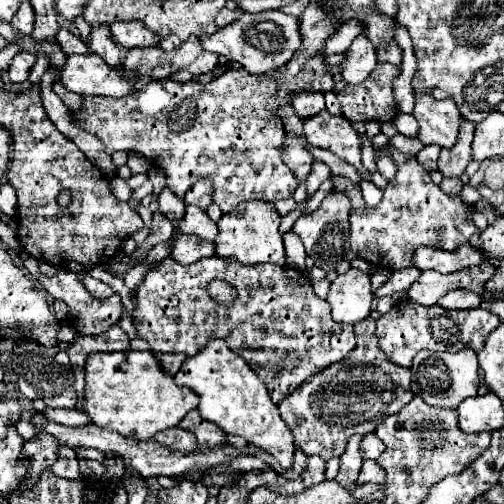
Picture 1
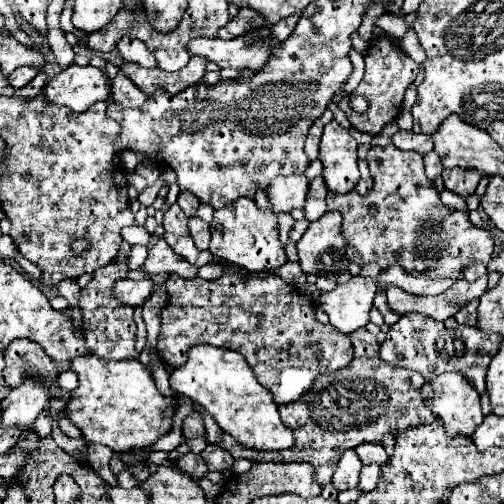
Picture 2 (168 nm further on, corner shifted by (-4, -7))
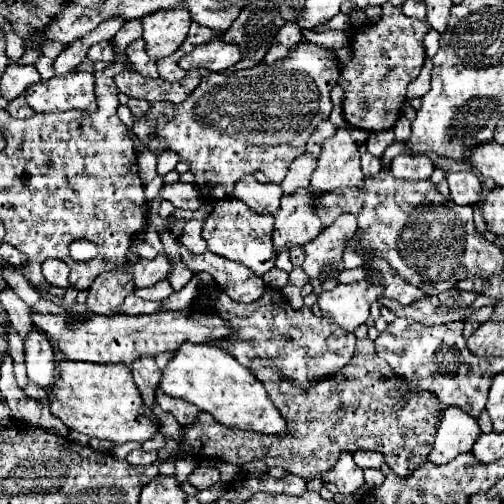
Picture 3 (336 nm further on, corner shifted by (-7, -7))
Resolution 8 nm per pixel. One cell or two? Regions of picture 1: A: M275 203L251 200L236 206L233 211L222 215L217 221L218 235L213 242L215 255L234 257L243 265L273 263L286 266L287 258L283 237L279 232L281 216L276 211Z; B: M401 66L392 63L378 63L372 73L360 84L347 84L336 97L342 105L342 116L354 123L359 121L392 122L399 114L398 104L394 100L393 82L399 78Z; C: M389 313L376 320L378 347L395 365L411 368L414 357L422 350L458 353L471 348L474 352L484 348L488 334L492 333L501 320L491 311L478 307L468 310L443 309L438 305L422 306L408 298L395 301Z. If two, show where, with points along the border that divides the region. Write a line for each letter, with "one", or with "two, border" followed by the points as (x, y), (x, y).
A: one
B: one
C: one

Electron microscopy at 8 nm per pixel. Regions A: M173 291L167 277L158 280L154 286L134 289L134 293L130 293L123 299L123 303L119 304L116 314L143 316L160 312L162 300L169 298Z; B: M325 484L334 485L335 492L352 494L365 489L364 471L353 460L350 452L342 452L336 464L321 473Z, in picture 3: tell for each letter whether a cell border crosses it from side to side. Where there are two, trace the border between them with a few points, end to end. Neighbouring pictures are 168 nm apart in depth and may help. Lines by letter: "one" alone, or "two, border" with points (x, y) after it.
A: two, border (134, 292), (143, 299), (158, 300), (160, 302)
B: one

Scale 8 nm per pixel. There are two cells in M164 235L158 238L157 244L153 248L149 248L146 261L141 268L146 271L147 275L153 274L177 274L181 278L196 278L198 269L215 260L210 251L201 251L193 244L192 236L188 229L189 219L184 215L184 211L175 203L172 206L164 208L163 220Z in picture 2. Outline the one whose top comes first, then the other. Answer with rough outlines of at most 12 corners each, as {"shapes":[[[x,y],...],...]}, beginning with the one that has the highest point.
{"shapes":[[[175,203],[164,208],[164,240],[197,267],[215,260],[193,244],[189,219]],[[164,237],[149,248],[147,275],[196,278],[197,265],[168,247]]]}

